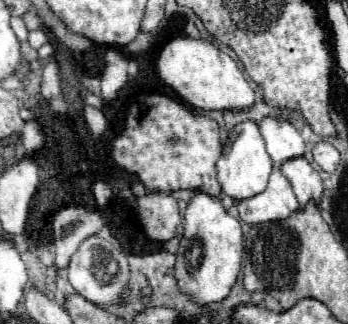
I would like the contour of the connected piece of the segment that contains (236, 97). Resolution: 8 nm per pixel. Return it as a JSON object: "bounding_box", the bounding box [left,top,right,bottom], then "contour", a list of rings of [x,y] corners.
{"bounding_box":[157,36,255,112],"contour":[[[177,36],[165,44],[157,60],[159,78],[171,86],[189,106],[199,110],[233,110],[243,112],[253,108],[255,92],[233,62],[231,56],[221,52],[217,46],[205,40],[193,40],[187,36]]]}

